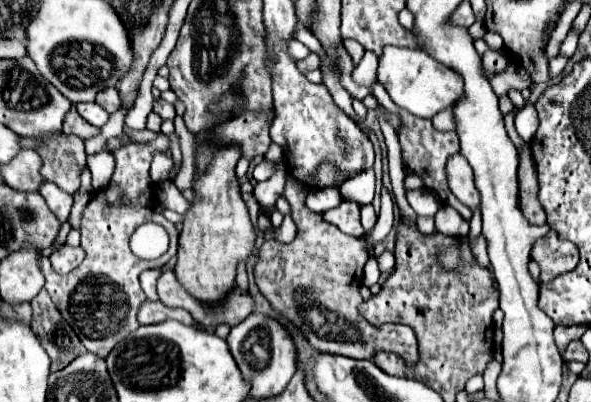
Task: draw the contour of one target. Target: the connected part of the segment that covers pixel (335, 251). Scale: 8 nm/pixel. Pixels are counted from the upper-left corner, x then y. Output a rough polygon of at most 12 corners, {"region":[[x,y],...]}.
{"region":[[281,196],[297,236],[267,240],[255,280],[275,314],[319,352],[417,362],[403,324],[359,312],[369,258],[305,206]]}

